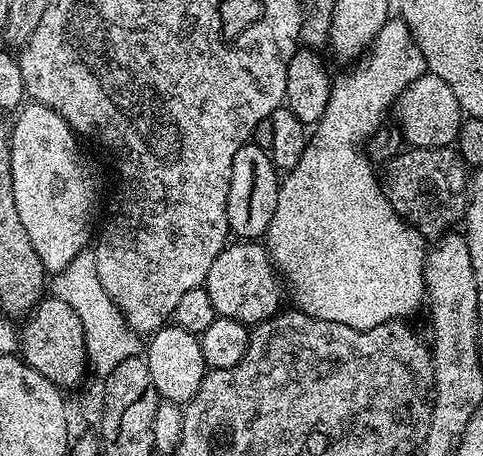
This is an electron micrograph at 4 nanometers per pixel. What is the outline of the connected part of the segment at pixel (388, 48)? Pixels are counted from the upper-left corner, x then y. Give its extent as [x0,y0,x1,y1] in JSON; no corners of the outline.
[264,19,428,329]

